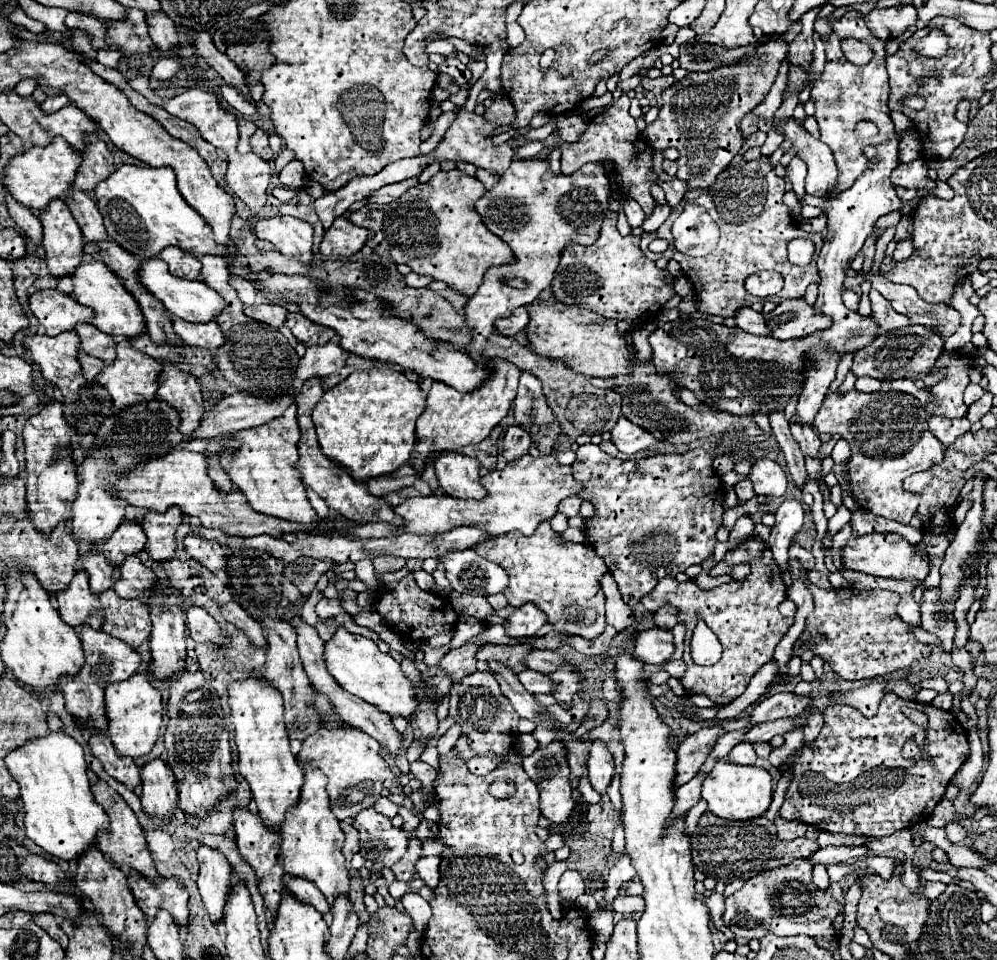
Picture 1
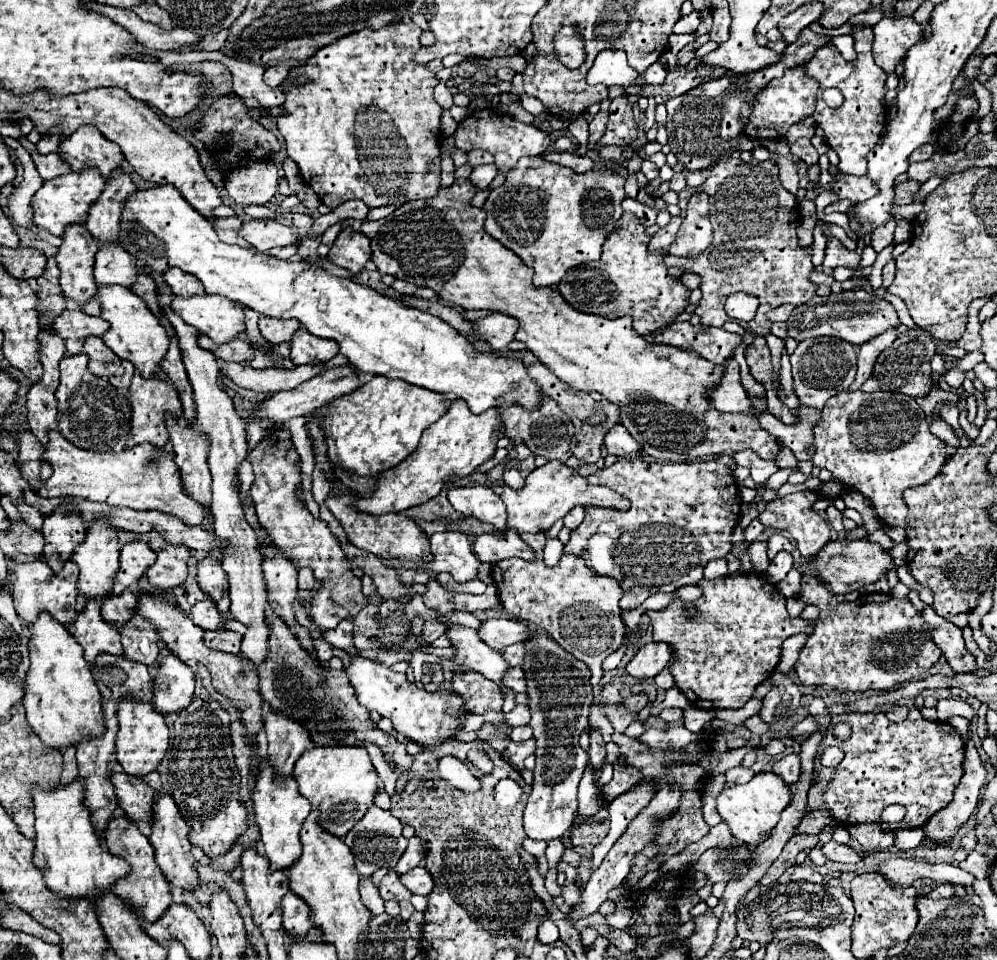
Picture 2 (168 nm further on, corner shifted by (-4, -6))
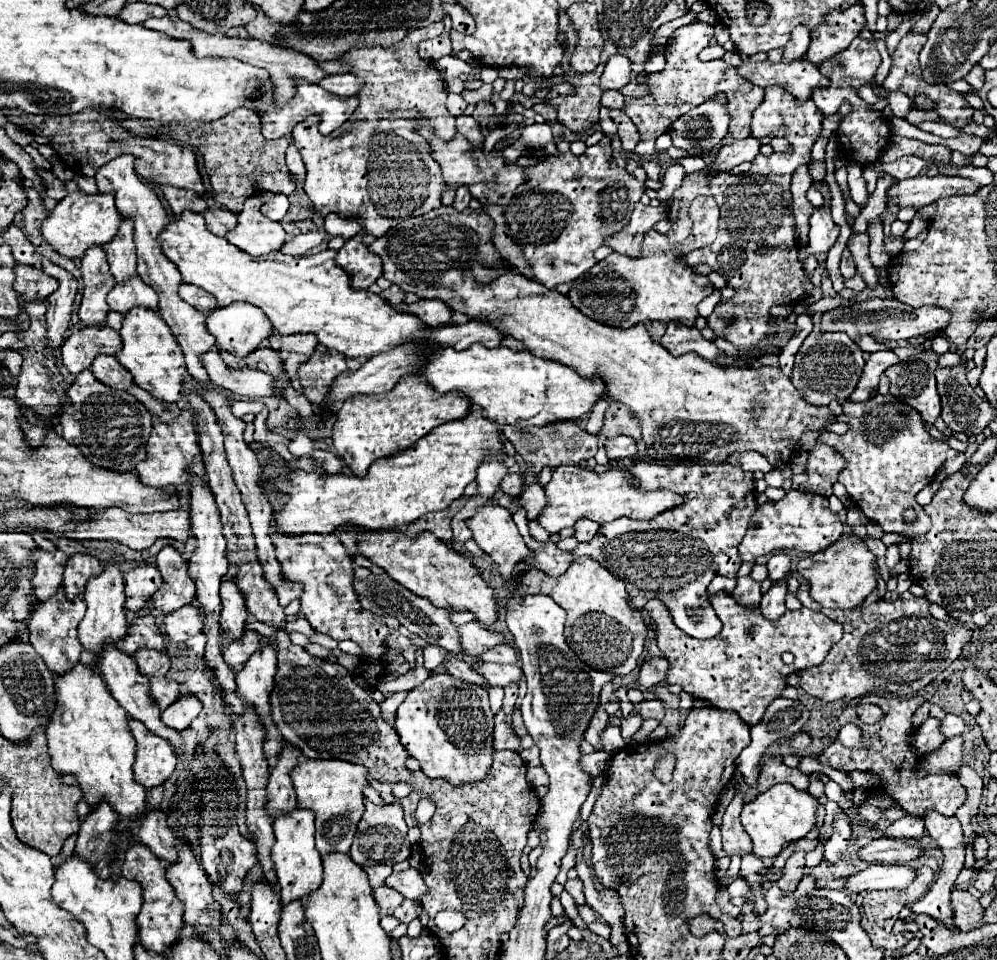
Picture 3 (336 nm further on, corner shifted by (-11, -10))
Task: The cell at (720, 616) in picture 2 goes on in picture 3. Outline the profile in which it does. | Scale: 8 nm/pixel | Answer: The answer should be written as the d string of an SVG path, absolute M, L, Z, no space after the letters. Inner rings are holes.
M724 591L714 595L714 611L724 629L708 641L690 639L684 635L674 625L662 601L650 601L644 609L656 621L656 641L670 663L666 681L682 685L682 689L694 699L704 699L716 709L736 711L750 727L764 719L768 705L776 697L782 697L786 677L790 673L820 665L828 651L842 639L842 625L822 613L800 607L798 611L786 611L782 619L770 623L768 619L762 619L760 611L740 607L734 597ZM786 651L794 655L792 665L782 661L782 653Z

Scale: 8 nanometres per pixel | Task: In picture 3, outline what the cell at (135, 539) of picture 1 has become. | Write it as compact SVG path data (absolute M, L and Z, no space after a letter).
M154 565L136 567L126 575L126 609L140 611L146 601L158 591L162 579Z

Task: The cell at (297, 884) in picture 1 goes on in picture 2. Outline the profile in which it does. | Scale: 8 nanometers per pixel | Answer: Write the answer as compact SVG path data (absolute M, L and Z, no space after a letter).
M289 891L283 897L281 909L283 909L283 929L291 937L305 935L313 927L311 907L307 903L303 903L303 899L299 895L295 895L293 891Z

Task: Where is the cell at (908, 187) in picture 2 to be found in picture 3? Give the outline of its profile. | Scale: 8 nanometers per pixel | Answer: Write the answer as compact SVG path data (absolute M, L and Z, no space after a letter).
M918 175L912 179L898 181L888 191L898 207L924 207L934 203L940 197L952 195L972 195L980 189L980 185L972 179L964 177L944 177L944 175Z

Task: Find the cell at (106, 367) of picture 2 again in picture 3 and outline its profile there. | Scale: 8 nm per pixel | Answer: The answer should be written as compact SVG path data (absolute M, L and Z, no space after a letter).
M100 355L94 359L92 373L96 379L100 379L104 385L112 389L128 389L132 385L132 375L118 363L116 357L110 355Z

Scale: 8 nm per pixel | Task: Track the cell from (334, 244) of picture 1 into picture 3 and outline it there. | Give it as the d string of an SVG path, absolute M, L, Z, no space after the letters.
M362 235L344 243L336 255L336 265L350 275L350 285L354 289L368 289L382 275L382 261L364 247Z

